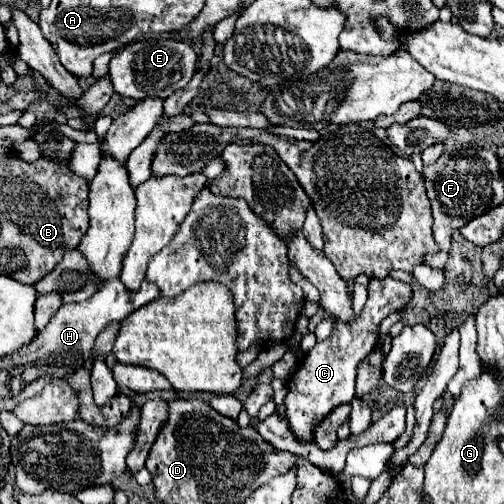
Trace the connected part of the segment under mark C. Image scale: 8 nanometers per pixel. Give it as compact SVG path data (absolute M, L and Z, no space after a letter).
M383 278L371 280L369 298L361 316L355 322L335 322L331 336L323 342L317 342L313 350L307 352L299 370L289 380L289 392L285 396L285 418L293 436L301 444L313 442L313 428L321 424L337 406L347 404L355 398L355 368L357 364L373 350L375 342L379 340L379 324L393 312L399 312L409 306L413 298L413 288L405 282Z

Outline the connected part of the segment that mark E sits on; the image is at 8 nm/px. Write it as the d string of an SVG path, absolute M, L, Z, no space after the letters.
M153 36L153 38L139 38L133 44L117 50L109 62L109 78L115 92L123 98L145 100L145 98L161 98L165 100L175 90L185 88L195 70L197 70L197 54L195 50L177 40L177 36Z

